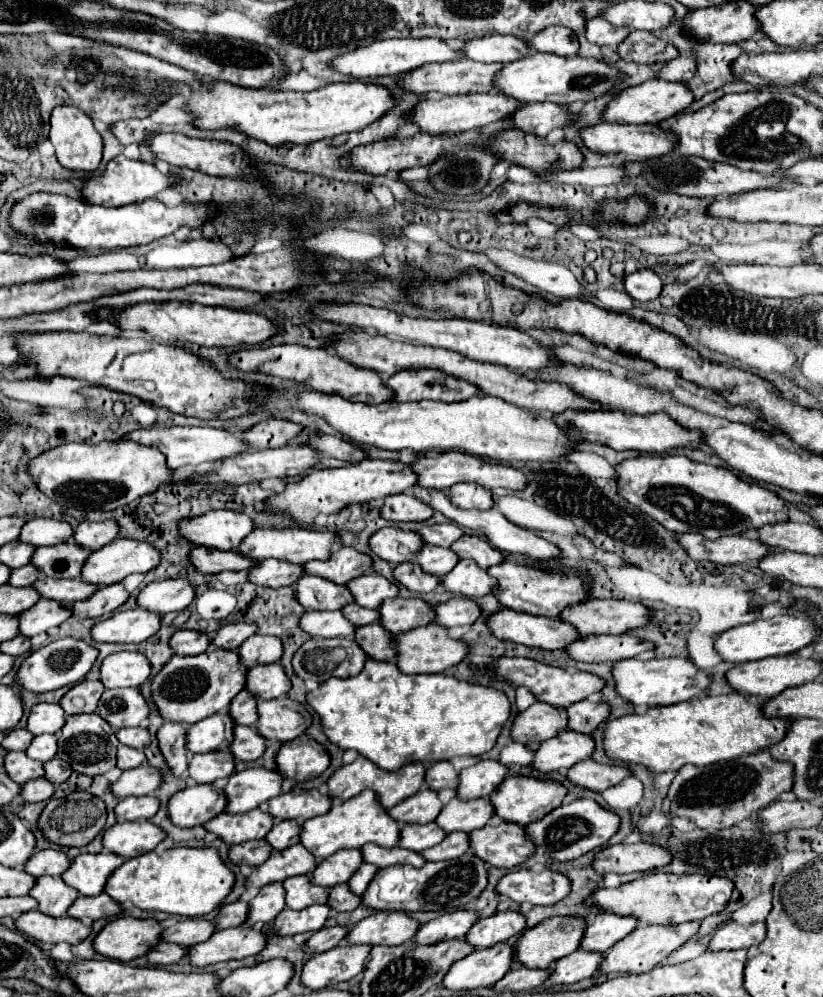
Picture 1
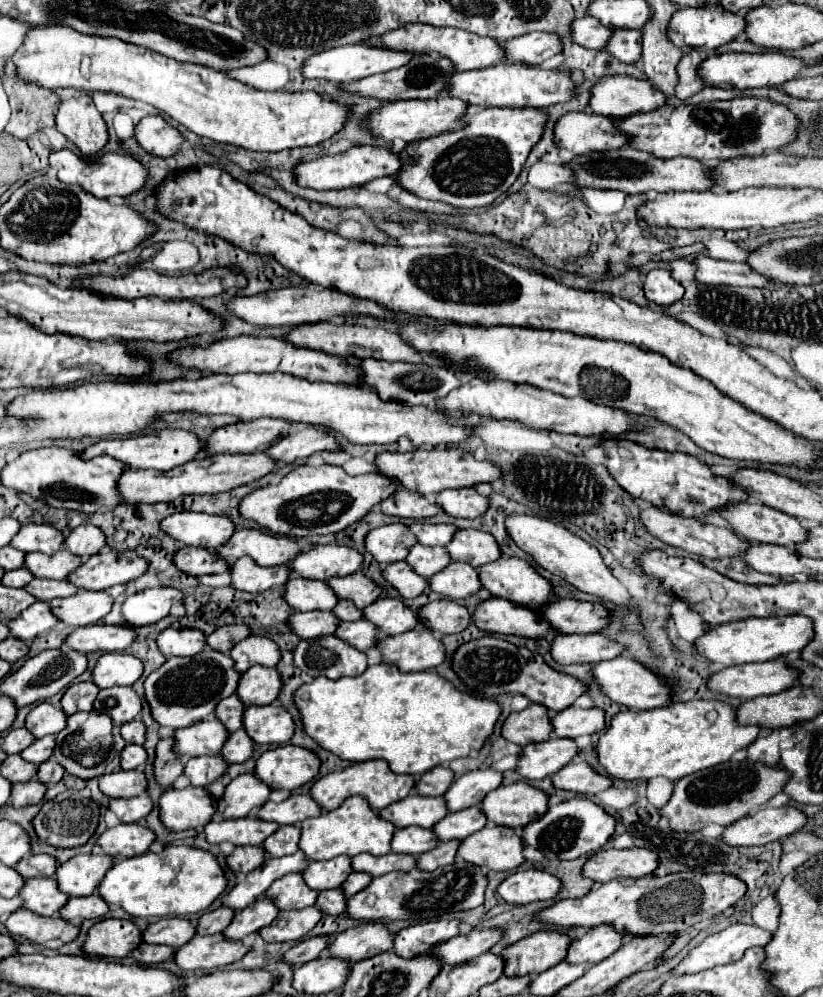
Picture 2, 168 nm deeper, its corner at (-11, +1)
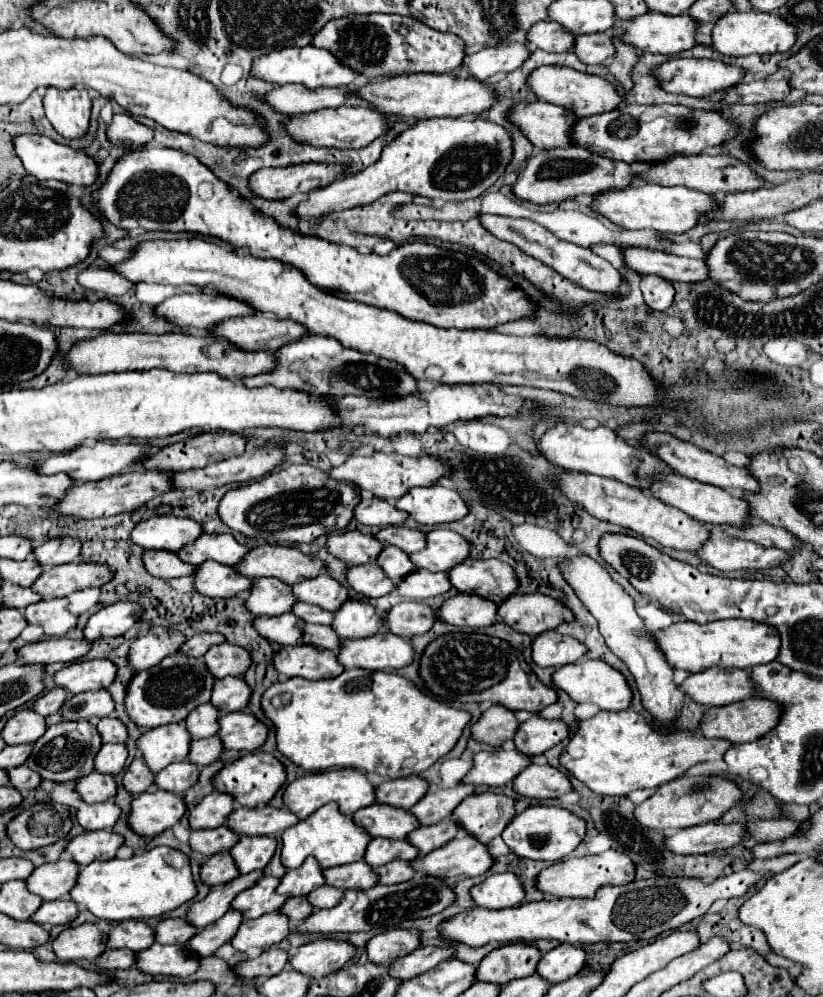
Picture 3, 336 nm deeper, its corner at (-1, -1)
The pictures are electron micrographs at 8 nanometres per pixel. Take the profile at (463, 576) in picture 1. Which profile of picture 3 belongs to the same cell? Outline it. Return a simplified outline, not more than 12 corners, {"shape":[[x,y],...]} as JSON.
{"shape":[[413,570],[395,584],[411,600],[445,594],[447,572]]}

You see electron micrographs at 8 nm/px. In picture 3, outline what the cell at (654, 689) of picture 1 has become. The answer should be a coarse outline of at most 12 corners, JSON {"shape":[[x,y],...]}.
{"shape":[[585,658],[557,668],[555,688],[601,710],[631,706],[625,676]]}

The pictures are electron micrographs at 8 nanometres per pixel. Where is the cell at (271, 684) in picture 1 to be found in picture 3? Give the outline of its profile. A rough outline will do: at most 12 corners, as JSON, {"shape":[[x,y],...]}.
{"shape":[[215,680],[211,704],[221,714],[243,710],[249,686]]}

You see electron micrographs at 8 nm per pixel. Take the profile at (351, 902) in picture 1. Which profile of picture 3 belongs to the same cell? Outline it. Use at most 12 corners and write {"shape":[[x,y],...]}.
{"shape":[[287,898],[279,908],[289,918],[289,926],[297,926],[307,918],[309,910],[305,898]]}

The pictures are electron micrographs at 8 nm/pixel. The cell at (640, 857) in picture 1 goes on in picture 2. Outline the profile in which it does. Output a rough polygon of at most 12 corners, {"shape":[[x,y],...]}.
{"shape":[[649,848],[599,850],[583,874],[603,884],[657,870]]}

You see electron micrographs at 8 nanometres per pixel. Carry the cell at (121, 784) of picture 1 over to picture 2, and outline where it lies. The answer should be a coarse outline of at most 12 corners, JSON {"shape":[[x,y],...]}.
{"shape":[[141,770],[101,776],[99,788],[109,798],[133,798],[147,790]]}

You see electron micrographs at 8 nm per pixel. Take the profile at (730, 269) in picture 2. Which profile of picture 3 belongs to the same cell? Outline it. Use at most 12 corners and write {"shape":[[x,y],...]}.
{"shape":[[619,248],[625,266],[669,282],[709,278],[705,260]]}

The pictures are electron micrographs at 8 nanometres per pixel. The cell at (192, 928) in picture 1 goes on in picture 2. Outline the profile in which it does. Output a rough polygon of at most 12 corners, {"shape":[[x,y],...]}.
{"shape":[[161,918],[145,928],[149,944],[185,946],[197,934],[187,918]]}

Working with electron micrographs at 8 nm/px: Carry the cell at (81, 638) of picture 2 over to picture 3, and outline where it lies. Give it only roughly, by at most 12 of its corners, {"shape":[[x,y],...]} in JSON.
{"shape":[[45,638],[17,650],[27,666],[71,664],[91,642]]}

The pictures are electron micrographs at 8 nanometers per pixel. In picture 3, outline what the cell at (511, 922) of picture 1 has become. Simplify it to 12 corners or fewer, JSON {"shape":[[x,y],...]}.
{"shape":[[417,948],[389,964],[389,976],[415,978],[443,960],[453,948]]}

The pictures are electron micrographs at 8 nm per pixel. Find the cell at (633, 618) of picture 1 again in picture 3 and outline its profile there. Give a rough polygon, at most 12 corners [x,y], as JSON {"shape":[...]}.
{"shape":[[513,594],[497,614],[529,636],[557,628],[561,602],[543,594]]}

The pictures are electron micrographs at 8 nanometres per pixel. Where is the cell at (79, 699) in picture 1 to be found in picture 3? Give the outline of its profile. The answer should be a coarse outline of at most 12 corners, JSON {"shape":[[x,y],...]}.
{"shape":[[61,688],[49,690],[33,702],[31,710],[49,716],[67,698]]}

